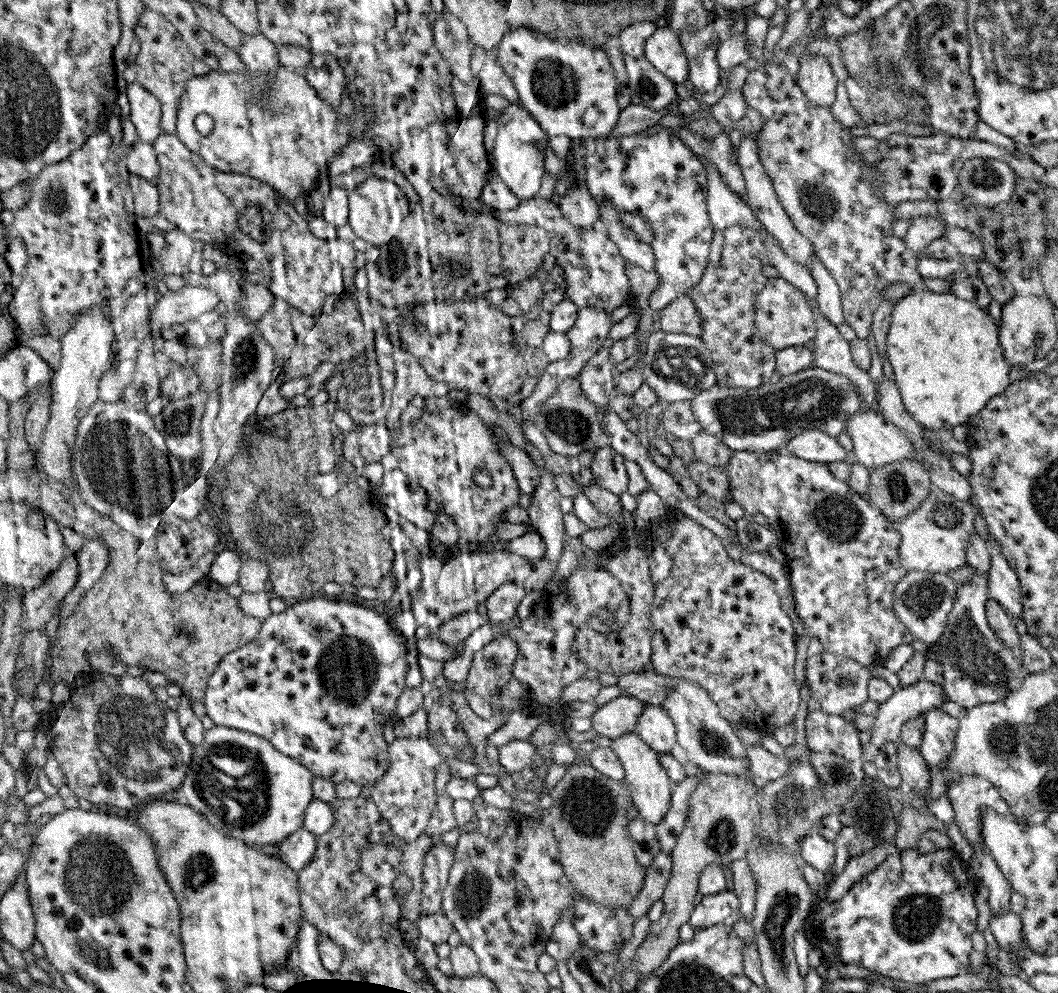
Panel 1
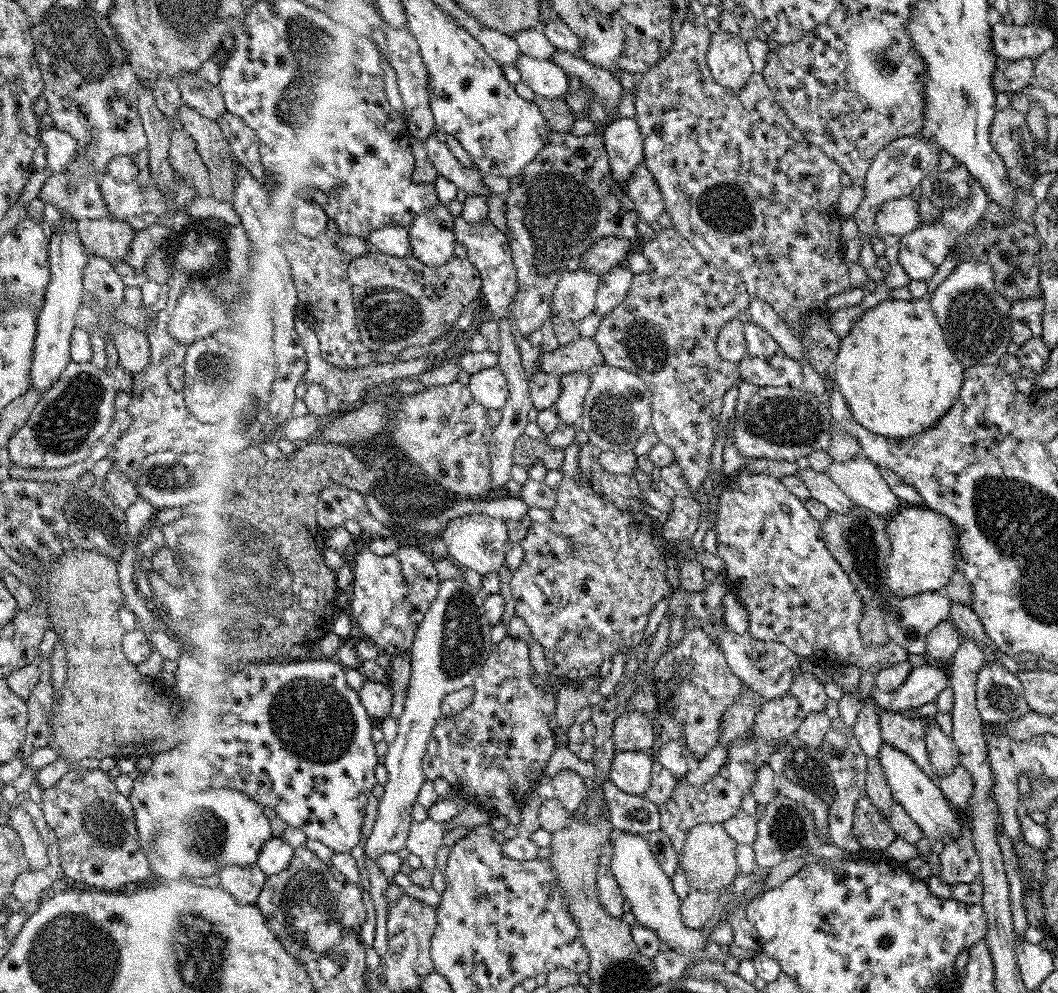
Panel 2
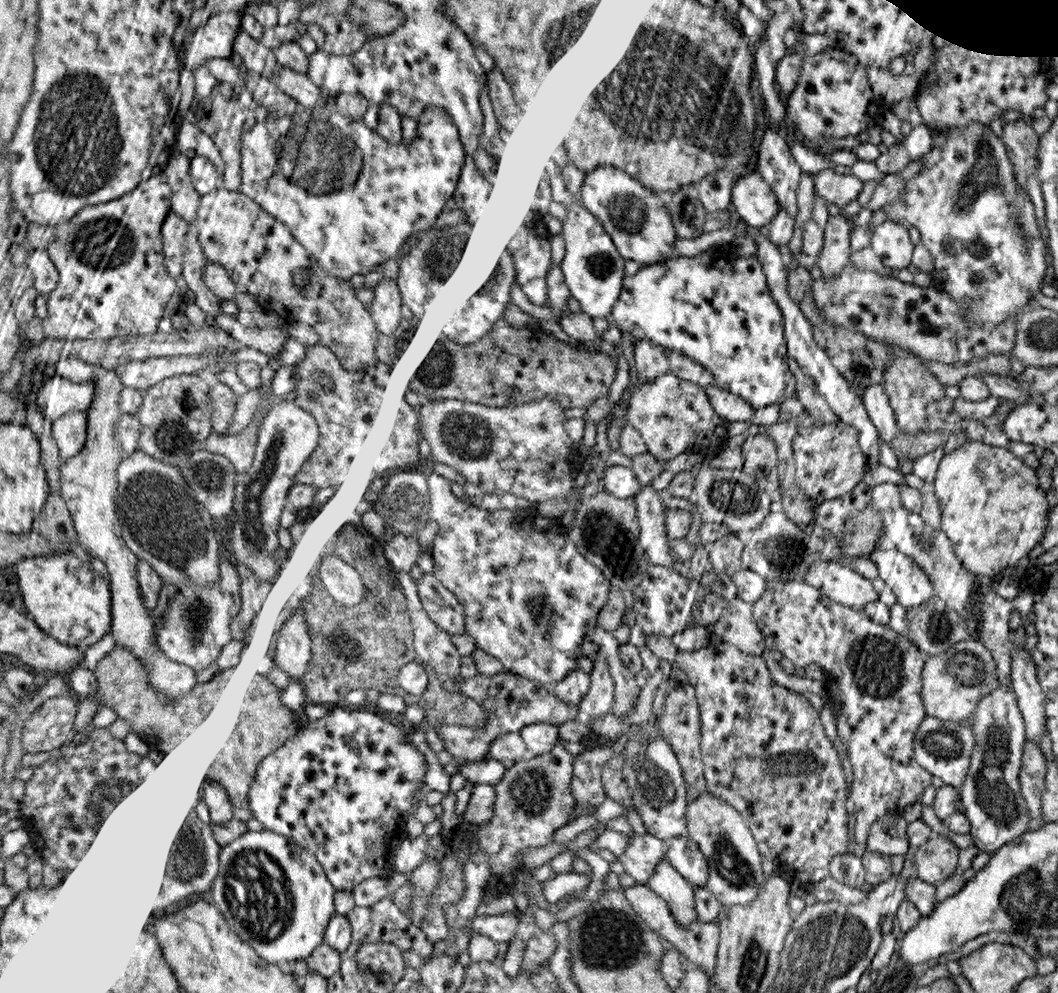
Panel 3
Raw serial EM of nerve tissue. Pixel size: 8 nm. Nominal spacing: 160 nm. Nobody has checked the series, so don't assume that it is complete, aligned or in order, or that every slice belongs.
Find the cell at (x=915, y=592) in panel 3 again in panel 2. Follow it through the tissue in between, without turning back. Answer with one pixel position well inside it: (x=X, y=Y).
(x=861, y=478)

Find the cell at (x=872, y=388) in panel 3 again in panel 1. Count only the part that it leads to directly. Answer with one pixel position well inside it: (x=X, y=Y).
(x=828, y=295)

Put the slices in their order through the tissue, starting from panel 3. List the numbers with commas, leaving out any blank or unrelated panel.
3, 1, 2

